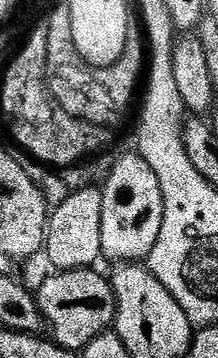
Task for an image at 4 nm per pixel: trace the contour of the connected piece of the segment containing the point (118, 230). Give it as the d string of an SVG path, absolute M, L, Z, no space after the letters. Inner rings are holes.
M137 153L126 155L115 162L111 173L101 188L103 197L103 217L101 218L100 245L102 255L111 259L111 264L142 263L149 260L152 249L156 245L156 237L160 237L160 225L164 225L164 197L160 193L160 181L156 181L156 173L152 173L152 165L144 161Z

